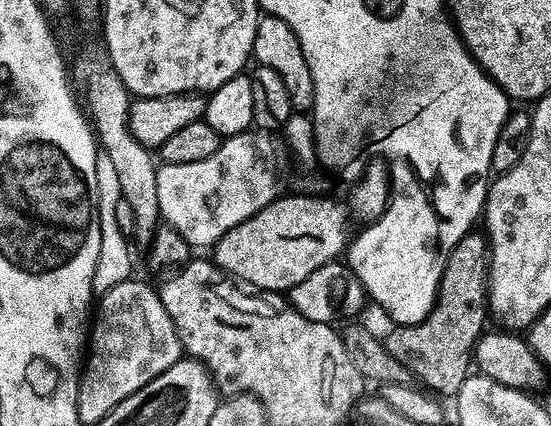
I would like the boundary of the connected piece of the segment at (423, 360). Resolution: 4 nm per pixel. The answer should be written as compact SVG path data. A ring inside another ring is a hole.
M468 234L448 257L434 312L418 327L398 327L390 336L385 336L388 353L392 353L392 357L396 357L396 361L409 369L411 376L419 379L423 383L421 386L435 396L457 397L472 374L478 340L487 330L489 286L489 242L485 234Z

